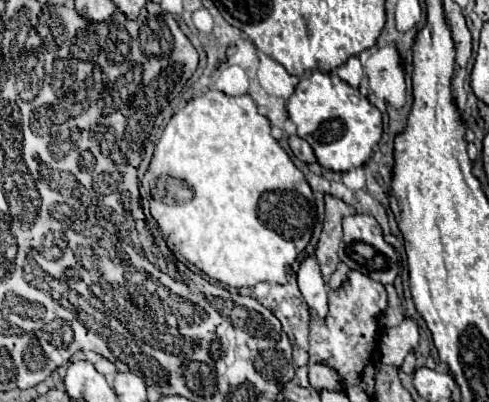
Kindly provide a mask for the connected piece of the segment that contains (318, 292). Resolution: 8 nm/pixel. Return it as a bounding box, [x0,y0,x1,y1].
[298,255,328,317]

